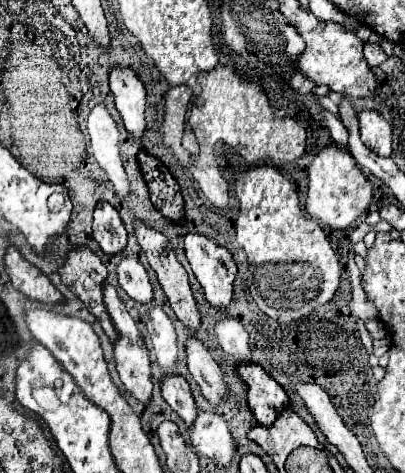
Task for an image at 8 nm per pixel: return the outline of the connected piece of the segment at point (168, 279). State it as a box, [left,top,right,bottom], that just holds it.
[135,221,201,331]

